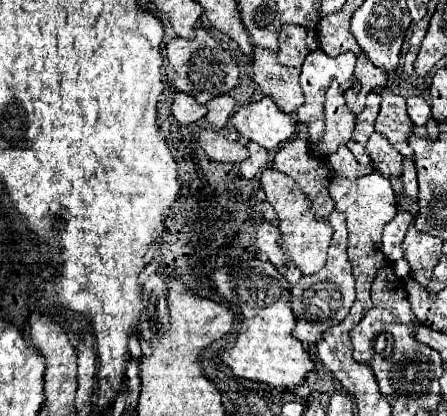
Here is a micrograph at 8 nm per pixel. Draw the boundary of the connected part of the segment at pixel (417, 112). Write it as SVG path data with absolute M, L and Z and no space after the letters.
M409 97L407 99L407 115L415 125L425 125L431 115L431 109L423 97Z

